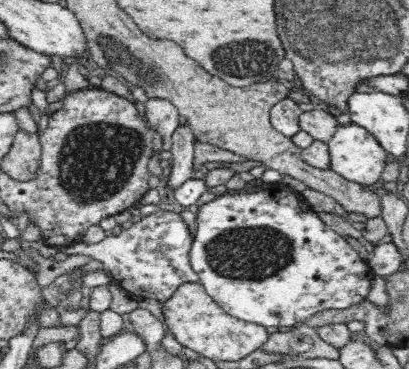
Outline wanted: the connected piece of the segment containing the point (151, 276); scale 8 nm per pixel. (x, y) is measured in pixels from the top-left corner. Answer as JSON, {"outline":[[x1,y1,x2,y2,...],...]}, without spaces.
{"outline":[[158,209,118,235,104,237,96,244,75,242,61,251,66,254,84,254,103,264,117,284,130,296,167,302,181,284,198,283,199,276,191,267,190,255,193,235,180,213]]}

